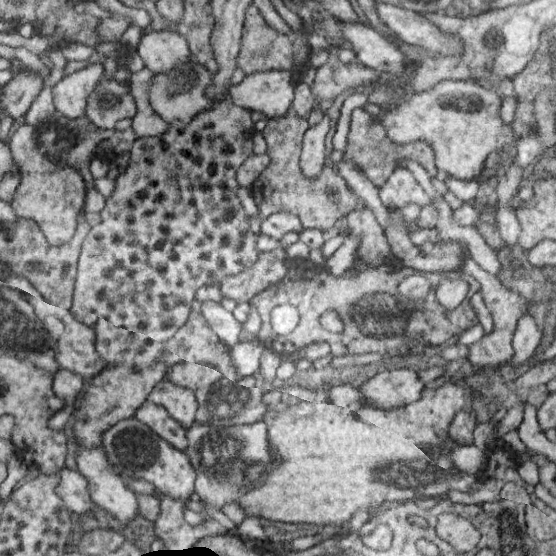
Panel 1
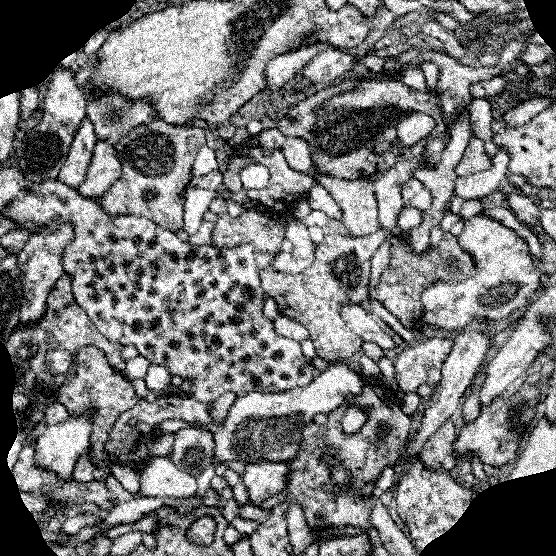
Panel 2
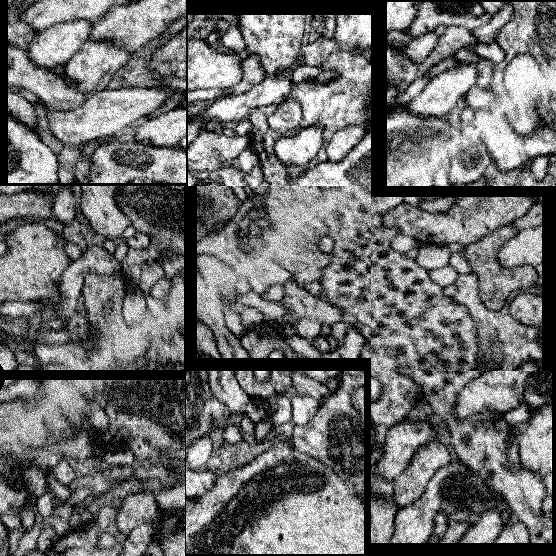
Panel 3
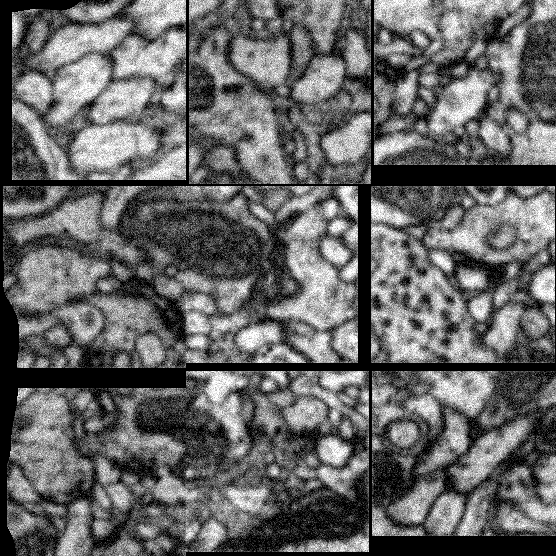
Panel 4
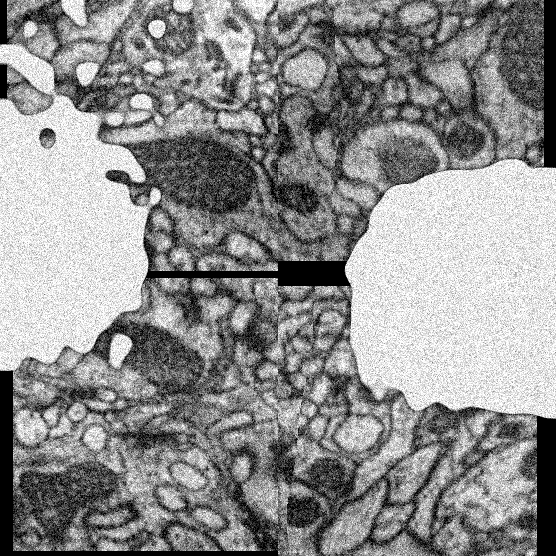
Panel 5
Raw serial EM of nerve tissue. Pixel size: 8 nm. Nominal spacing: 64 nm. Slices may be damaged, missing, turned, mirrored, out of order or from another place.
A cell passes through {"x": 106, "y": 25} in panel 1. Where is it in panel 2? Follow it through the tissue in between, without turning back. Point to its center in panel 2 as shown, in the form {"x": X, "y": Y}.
{"x": 248, "y": 511}

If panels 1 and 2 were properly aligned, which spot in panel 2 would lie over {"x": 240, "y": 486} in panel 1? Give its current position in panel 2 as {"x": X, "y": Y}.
{"x": 118, "y": 72}

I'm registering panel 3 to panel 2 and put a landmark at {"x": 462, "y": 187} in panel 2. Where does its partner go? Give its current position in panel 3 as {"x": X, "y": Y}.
{"x": 114, "y": 267}

